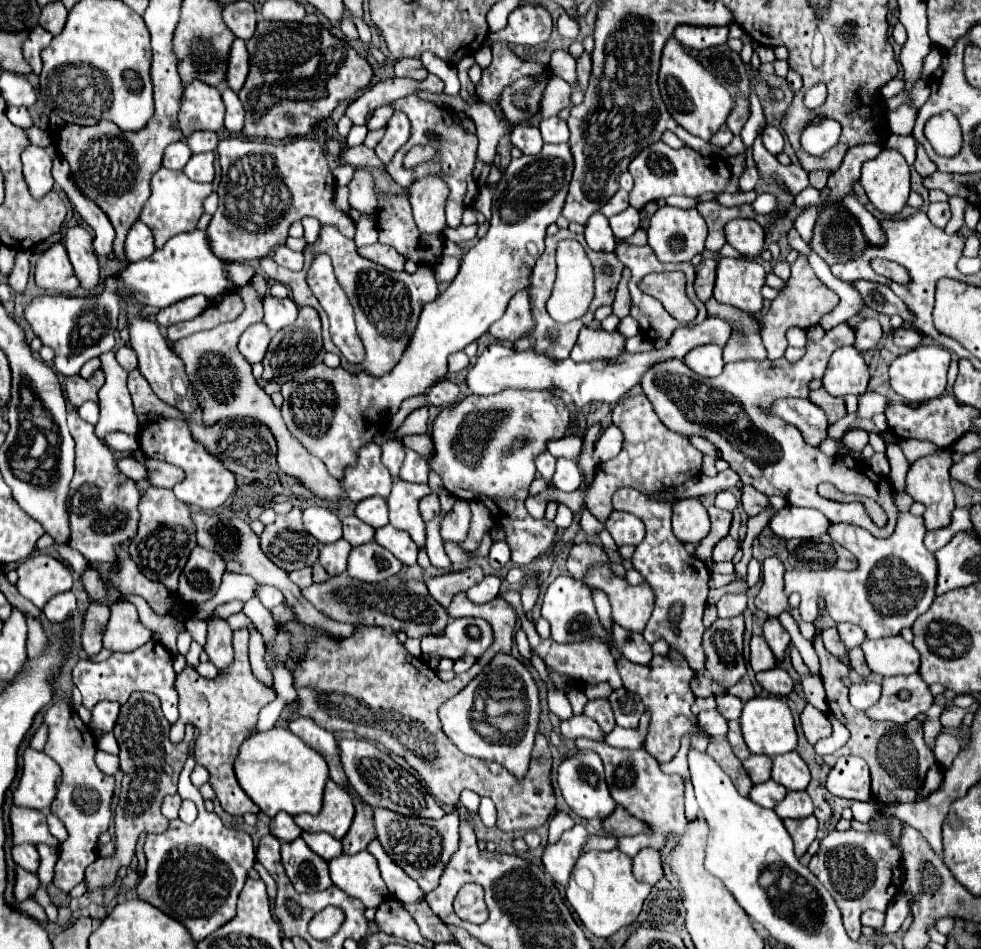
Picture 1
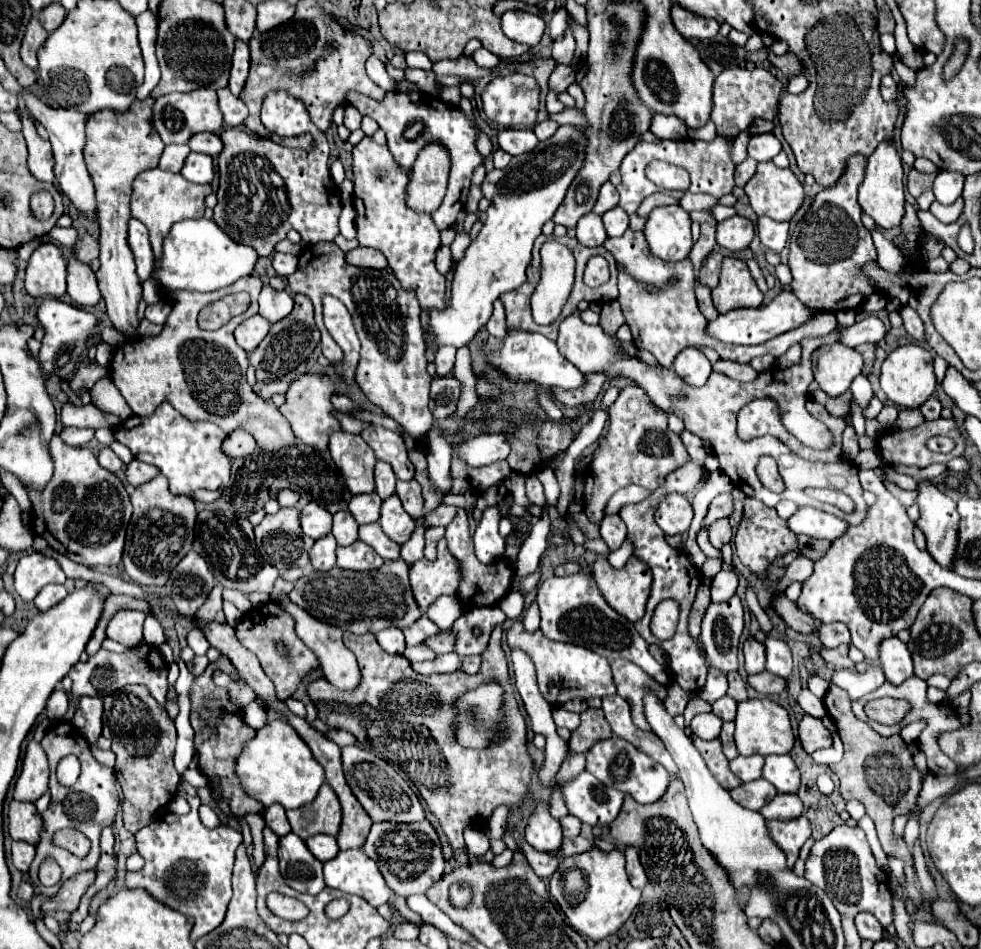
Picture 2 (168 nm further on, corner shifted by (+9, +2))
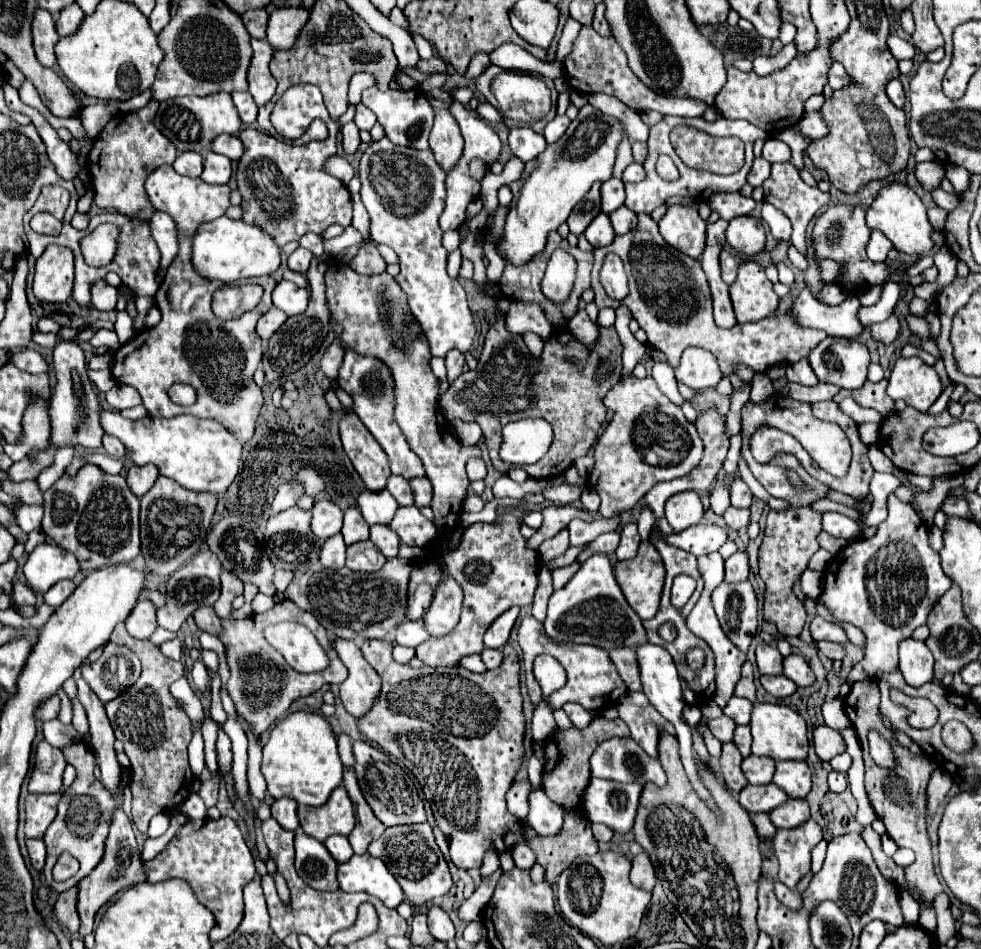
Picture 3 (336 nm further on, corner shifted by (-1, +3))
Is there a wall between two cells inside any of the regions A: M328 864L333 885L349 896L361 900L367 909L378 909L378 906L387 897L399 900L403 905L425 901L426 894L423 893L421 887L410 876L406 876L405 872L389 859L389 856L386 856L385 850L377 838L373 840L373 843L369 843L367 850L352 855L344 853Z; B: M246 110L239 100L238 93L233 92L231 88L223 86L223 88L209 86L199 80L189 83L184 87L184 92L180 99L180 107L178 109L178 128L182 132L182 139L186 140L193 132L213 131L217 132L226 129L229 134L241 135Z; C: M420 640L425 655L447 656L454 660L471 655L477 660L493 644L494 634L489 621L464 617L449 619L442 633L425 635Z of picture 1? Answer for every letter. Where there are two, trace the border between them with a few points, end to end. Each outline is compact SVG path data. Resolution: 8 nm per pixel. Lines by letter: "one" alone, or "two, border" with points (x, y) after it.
A: two, border (367, 849), (377, 862), (380, 876), (390, 896)
B: two, border (221, 88), (220, 96), (225, 108), (223, 117), (224, 127)
C: one

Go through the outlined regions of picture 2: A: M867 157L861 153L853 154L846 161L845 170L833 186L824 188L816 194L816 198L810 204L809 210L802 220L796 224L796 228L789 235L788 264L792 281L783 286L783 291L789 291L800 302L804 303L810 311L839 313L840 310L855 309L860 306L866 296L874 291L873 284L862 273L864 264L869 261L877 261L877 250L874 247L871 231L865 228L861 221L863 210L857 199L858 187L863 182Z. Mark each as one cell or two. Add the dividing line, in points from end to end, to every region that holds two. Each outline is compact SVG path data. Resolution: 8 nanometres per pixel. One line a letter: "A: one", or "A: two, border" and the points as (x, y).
A: one

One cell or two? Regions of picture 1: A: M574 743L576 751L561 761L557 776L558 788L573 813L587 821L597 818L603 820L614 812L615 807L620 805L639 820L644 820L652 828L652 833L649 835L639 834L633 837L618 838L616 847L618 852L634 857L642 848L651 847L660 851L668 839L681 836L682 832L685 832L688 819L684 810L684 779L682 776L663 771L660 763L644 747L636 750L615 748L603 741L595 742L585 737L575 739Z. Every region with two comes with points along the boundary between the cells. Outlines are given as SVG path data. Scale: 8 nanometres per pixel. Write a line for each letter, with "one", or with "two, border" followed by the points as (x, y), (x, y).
A: two, border (576, 749), (589, 748), (600, 757), (608, 791), (612, 799), (618, 804)

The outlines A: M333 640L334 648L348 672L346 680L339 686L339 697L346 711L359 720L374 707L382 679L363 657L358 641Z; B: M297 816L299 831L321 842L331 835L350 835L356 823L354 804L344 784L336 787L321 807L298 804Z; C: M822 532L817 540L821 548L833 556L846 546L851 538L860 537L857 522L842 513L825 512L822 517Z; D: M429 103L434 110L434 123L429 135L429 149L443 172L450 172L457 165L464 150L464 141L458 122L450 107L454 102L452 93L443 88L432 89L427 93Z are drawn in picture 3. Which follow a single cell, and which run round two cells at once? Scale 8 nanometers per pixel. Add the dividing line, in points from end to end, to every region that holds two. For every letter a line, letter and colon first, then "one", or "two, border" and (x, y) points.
A: one
B: one
C: two, border (822, 530), (835, 536), (847, 540)
D: one

